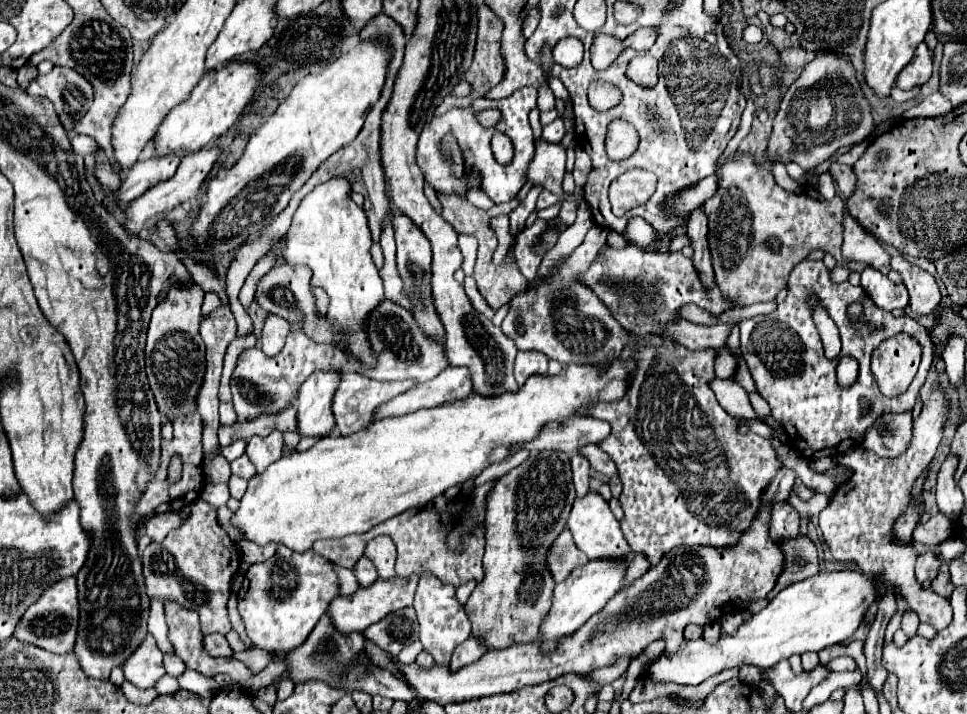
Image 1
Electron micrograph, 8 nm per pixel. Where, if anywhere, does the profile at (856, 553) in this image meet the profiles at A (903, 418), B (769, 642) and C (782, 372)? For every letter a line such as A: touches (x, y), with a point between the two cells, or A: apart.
A: touches (893, 456)
B: touches (868, 575)
C: touches (847, 450)

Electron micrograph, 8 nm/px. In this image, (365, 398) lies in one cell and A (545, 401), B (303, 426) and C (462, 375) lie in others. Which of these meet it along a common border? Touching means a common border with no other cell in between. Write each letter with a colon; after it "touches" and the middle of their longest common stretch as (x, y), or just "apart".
A: touches (356, 431)
B: touches (332, 399)
C: touches (390, 399)

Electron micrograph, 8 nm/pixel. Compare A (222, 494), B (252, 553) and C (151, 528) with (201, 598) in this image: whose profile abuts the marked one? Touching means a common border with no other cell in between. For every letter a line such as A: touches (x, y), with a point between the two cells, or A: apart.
A: touches (207, 502)
B: touches (238, 552)
C: touches (167, 534)

